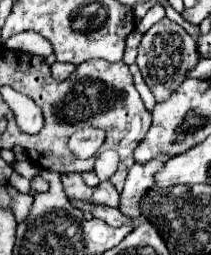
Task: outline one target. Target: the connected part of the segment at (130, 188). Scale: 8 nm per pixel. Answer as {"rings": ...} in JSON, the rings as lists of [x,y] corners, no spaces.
{"rings":[[[160,155],[158,159],[154,159],[154,163],[146,163],[146,167],[132,165],[132,169],[128,173],[128,179],[126,179],[126,185],[124,185],[124,191],[120,195],[120,207],[118,209],[120,209],[122,215],[126,215],[130,219],[136,219],[136,217],[142,215],[140,203],[148,195],[148,189],[154,183],[152,175],[166,161],[168,161],[168,157],[166,155]]]}

